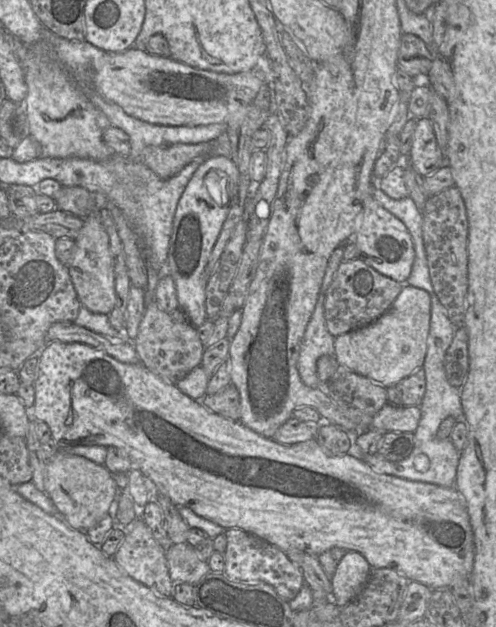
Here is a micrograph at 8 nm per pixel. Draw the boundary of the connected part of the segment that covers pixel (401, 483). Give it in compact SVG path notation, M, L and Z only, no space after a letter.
M53 341L48 343L38 355L38 376L34 382L35 402L31 415L36 421L45 422L49 426L52 439L60 450L77 445L114 446L124 449L132 462L132 468L141 471L145 477L155 484L159 494L168 497L177 507L185 506L198 516L212 521L224 529L241 529L284 552L299 550L305 554L320 556L334 547L345 551L356 551L365 557L372 569L395 569L409 581L422 583L432 590L451 589L458 581L469 580L475 557L474 535L466 503L455 486L448 488L431 483L410 481L392 475L378 474L364 460L357 459L352 455L327 454L318 444L316 438L293 445L280 444L273 438L258 434L240 421L223 417L207 409L201 400L195 400L184 394L174 384L164 381L142 363L122 363L105 352L83 343Z

